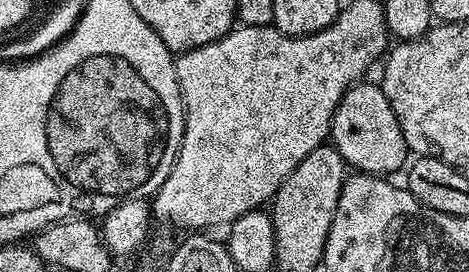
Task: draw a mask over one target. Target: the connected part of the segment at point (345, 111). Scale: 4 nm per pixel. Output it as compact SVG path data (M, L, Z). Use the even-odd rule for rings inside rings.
M368 79L352 85L342 95L332 116L330 144L336 148L338 155L342 155L345 166L352 168L353 165L353 170L369 175L392 175L388 173L396 173L400 168L401 172L410 157L408 144L402 135L402 127L394 115L394 107L390 107L390 99L386 99L383 88L379 84L371 85Z

